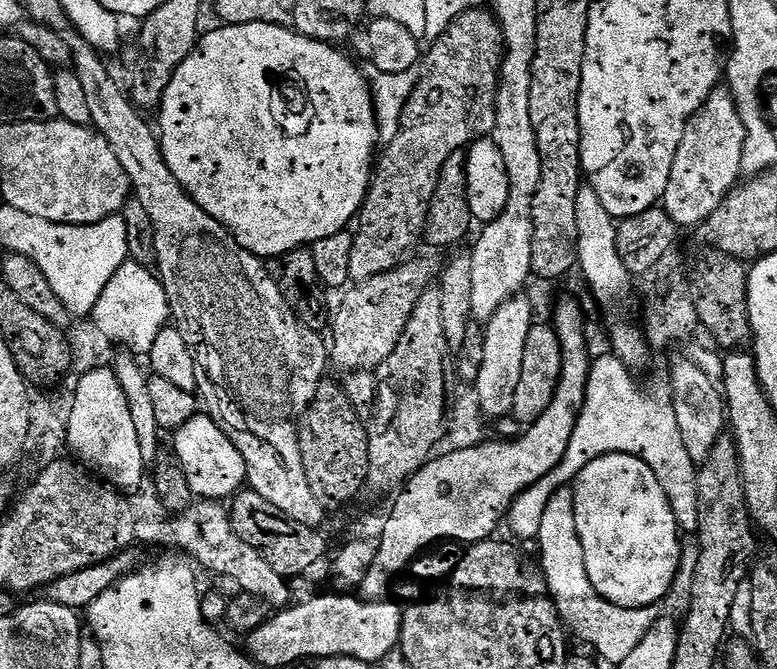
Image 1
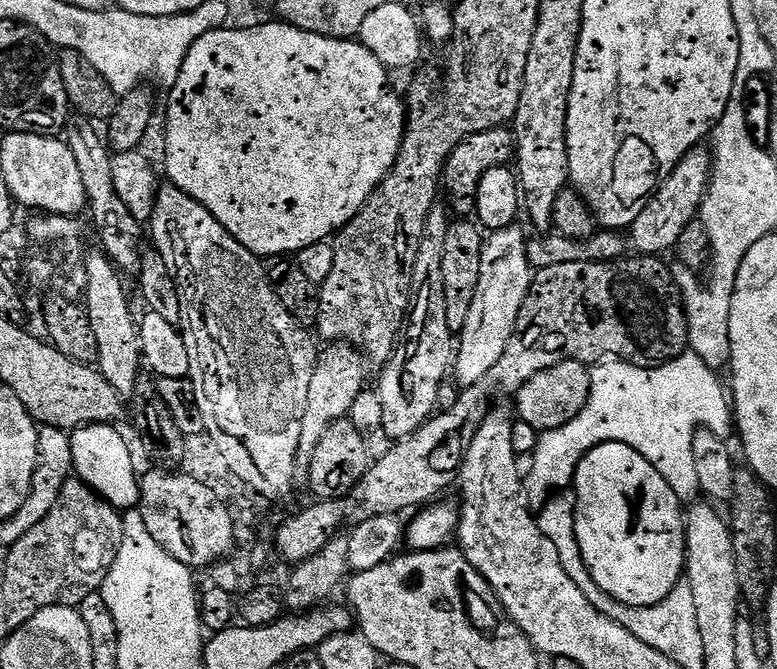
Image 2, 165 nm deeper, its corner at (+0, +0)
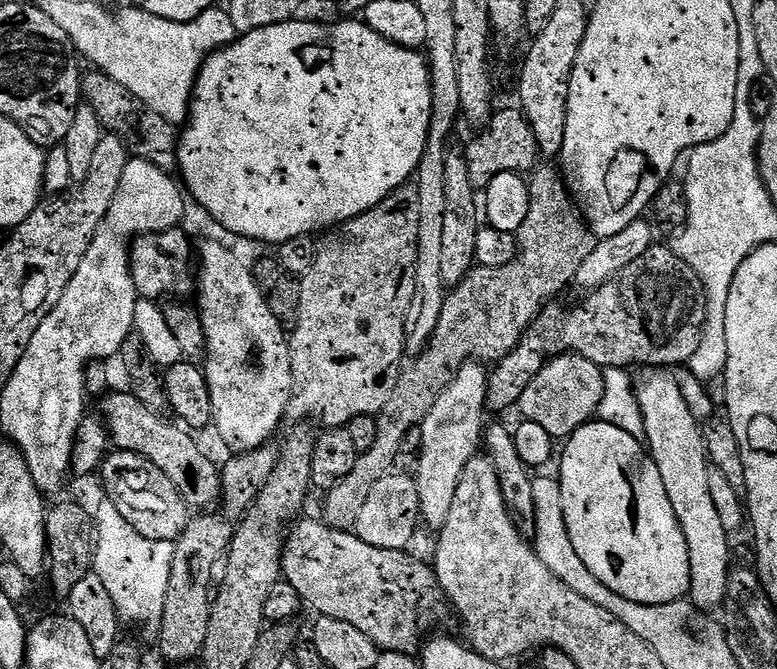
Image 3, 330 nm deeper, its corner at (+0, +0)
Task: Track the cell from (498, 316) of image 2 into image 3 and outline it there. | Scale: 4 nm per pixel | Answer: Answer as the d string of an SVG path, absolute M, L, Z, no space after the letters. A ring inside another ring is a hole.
M469 362L463 366L461 370L457 372L457 376L453 378L452 384L446 386L446 390L441 394L441 397L436 401L434 408L430 410L430 414L427 414L426 418L418 427L418 435L420 434L420 465L417 466L416 472L414 471L414 479L418 486L418 494L420 495L420 515L423 523L436 524L436 526L443 526L448 521L448 515L450 514L451 507L454 506L454 496L458 494L458 486L462 482L462 474L466 470L466 466L482 448L482 437L485 435L486 421L484 422L484 408L486 412L486 405L490 400L490 372L483 363Z

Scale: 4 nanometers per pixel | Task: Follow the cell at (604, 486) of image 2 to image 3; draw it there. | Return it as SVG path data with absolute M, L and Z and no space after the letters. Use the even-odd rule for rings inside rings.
M599 418L583 424L573 436L567 437L562 448L558 479L562 490L566 528L578 550L586 570L602 582L614 594L639 604L669 604L685 599L690 586L690 550L686 534L682 534L670 494L666 494L666 482L658 474L658 466L637 437L626 434L618 426Z

